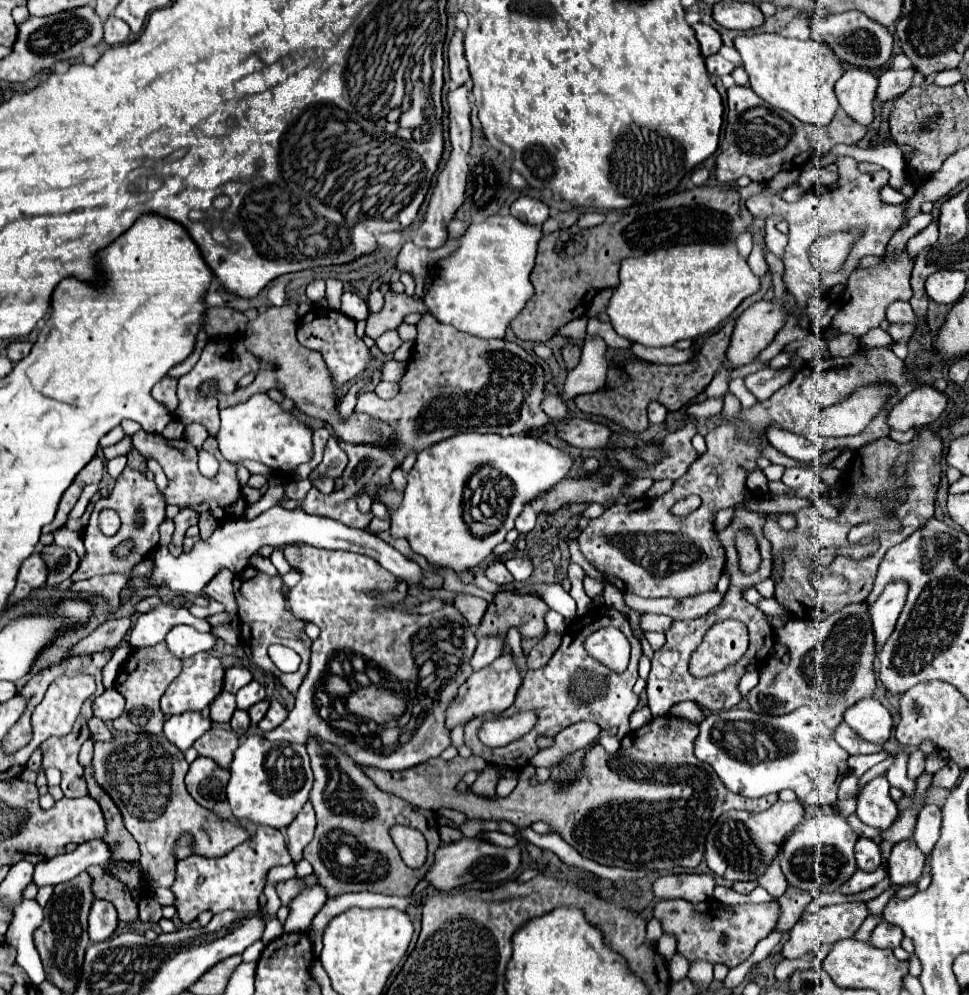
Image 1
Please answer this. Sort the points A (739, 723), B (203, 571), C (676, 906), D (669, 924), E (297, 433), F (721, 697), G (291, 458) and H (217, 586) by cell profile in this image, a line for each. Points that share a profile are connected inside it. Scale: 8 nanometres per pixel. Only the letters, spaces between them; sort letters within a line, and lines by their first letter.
A
B
C D
E G
F
H

